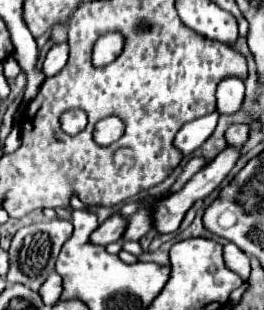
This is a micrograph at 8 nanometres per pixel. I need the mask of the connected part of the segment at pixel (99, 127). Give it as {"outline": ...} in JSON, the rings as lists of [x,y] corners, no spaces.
{"outline":[[[109,115],[101,123],[95,125],[93,139],[101,143],[103,147],[107,147],[109,143],[115,143],[123,135],[123,131],[125,131],[125,125],[121,123],[121,119],[117,119],[115,115]]]}

